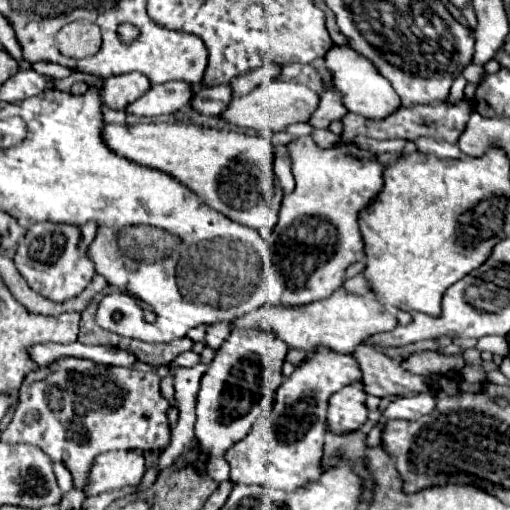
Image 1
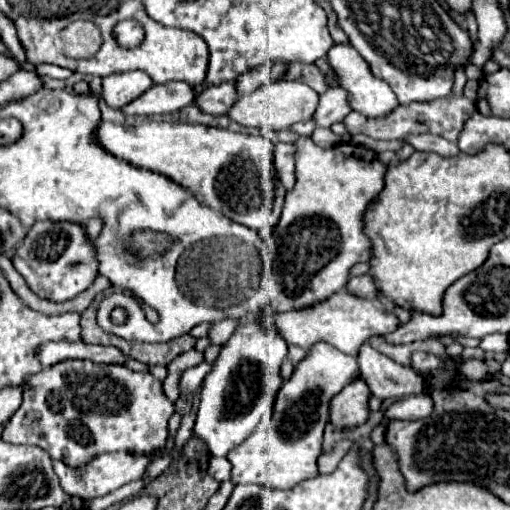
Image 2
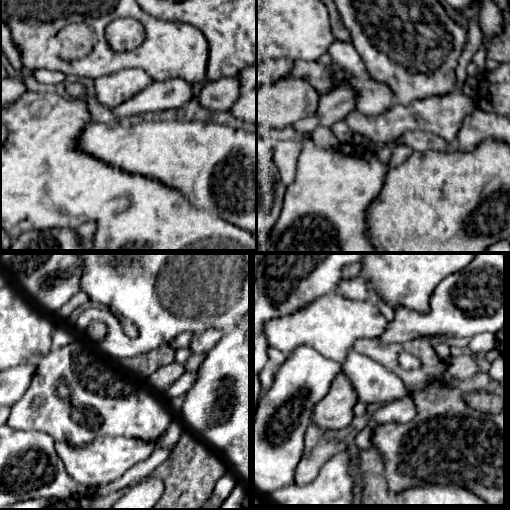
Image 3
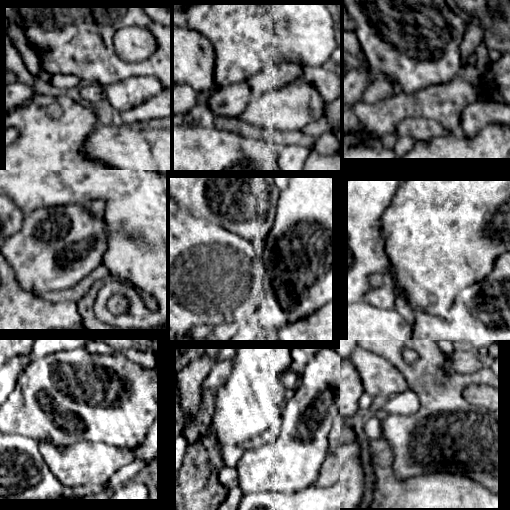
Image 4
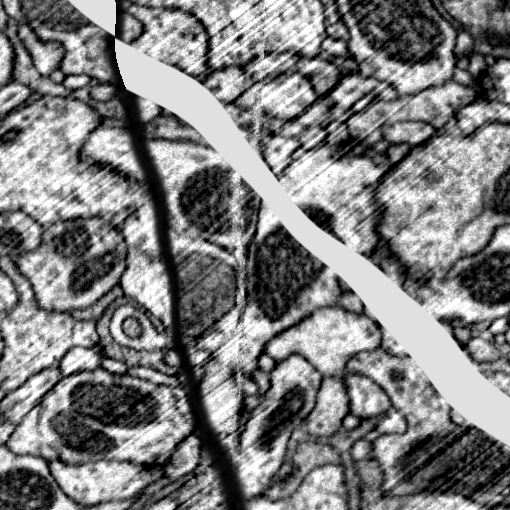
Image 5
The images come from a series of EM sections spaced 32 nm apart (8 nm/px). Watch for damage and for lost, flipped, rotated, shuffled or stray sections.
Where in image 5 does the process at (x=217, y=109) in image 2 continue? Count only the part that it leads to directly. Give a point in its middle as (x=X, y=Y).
(x=223, y=85)

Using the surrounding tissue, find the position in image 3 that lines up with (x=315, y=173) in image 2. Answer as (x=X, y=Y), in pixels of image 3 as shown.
(x=314, y=173)

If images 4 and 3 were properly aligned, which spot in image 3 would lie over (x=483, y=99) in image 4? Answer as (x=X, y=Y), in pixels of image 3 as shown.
(x=479, y=110)

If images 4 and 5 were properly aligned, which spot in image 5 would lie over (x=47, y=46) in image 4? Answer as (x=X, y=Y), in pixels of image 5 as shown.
(x=57, y=46)

